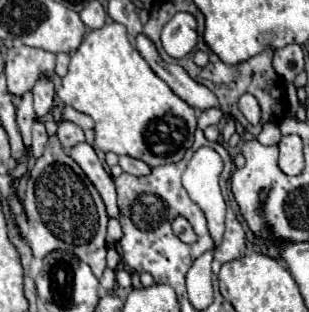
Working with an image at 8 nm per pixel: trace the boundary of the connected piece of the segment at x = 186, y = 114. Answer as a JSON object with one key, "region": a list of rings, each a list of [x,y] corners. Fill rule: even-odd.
{"region":[[[107,22],[103,28],[87,34],[83,44],[71,56],[69,72],[63,78],[57,96],[95,120],[93,144],[101,152],[139,158],[155,168],[179,162],[193,144],[193,132],[197,128],[195,110],[175,96],[149,68],[131,44],[123,24]]]}

